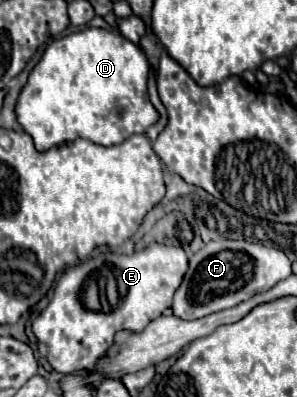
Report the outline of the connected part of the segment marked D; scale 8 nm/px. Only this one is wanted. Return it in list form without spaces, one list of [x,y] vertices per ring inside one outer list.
[[[86,28],[68,34],[54,40],[32,70],[16,104],[18,124],[32,136],[40,152],[74,138],[88,138],[90,142],[102,146],[122,144],[132,134],[144,134],[160,118],[148,98],[148,72],[150,62],[142,48],[116,32],[104,28]]]

